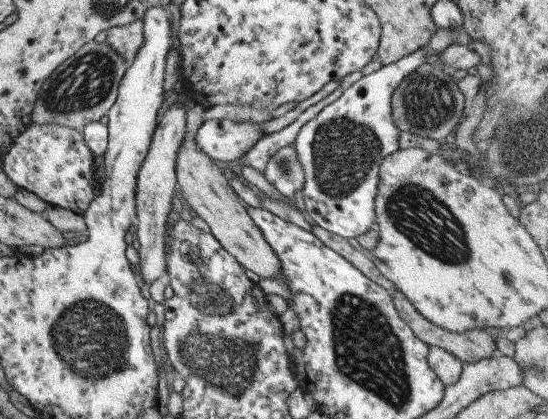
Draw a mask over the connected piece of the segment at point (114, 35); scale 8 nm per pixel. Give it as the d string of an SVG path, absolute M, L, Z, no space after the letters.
M134 21L132 25L107 29L107 42L127 64L132 63L144 43L143 21Z

